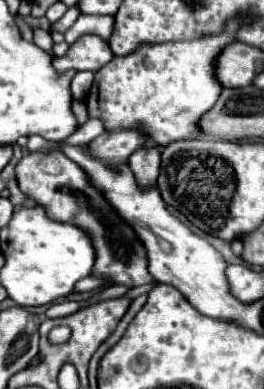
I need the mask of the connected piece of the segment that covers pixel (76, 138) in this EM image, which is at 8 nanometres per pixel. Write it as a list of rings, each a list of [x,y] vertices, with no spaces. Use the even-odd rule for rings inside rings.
[[[89,118],[83,126],[79,126],[79,130],[73,134],[73,136],[69,136],[65,142],[69,142],[69,144],[87,144],[87,142],[91,142],[91,140],[95,140],[99,134],[103,134],[105,132],[105,126],[103,126],[103,122],[99,122],[97,118]]]

